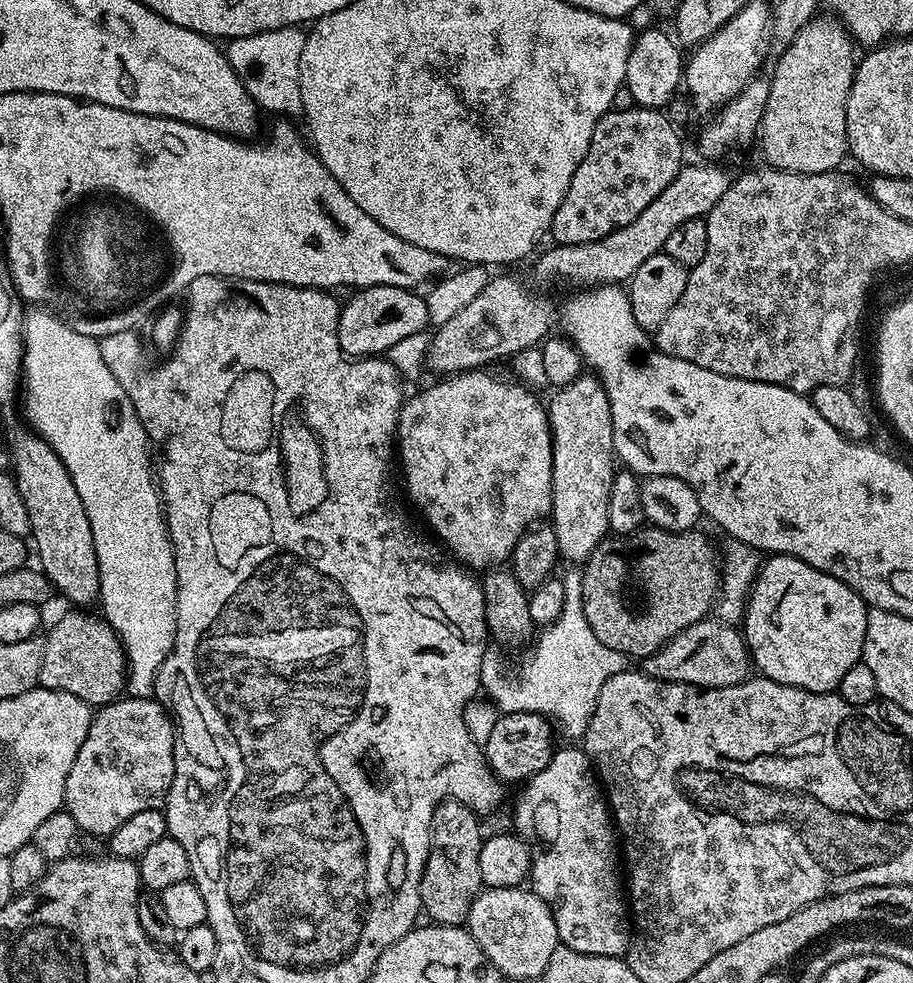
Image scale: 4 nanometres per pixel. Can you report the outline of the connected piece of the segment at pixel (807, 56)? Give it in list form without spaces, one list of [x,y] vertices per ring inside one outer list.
[[[835,19],[832,20],[809,20],[808,25],[779,53],[776,69],[770,75],[770,94],[766,98],[758,133],[758,145],[767,167],[798,174],[822,174],[839,169],[844,152],[846,156],[849,151],[846,102],[858,60],[855,55],[852,57],[852,37]]]

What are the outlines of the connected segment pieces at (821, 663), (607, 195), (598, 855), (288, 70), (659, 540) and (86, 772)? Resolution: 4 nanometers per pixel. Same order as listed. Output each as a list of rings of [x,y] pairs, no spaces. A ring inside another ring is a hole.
[[[769,555],[748,593],[742,635],[761,677],[807,692],[839,689],[850,666],[861,663],[869,607],[850,586],[793,556]]]
[[[639,106],[617,107],[609,110],[602,118],[598,118],[598,126],[594,126],[594,134],[590,138],[590,146],[586,150],[586,158],[574,170],[574,178],[570,178],[570,190],[566,190],[566,198],[562,198],[562,206],[558,206],[558,214],[554,214],[550,236],[556,244],[585,244],[606,238],[614,230],[634,222],[670,182],[680,173],[685,163],[684,148],[680,145],[680,136],[676,128],[664,117],[663,111]]]
[[[580,746],[553,751],[548,766],[527,781],[523,788],[524,793],[516,800],[514,828],[521,840],[540,840],[540,845],[534,848],[530,888],[547,902],[553,912],[559,943],[570,950],[578,950],[578,954],[623,957],[632,941],[632,932],[626,892],[622,887],[622,868],[618,863],[618,832],[587,752]]]
[[[295,27],[279,28],[269,32],[259,32],[249,36],[238,36],[231,41],[232,44],[226,48],[226,55],[234,74],[242,82],[242,86],[250,94],[250,98],[261,109],[268,112],[277,112],[275,115],[280,118],[296,118],[303,113],[302,90],[300,89],[300,45],[301,41],[296,40],[297,29]]]
[[[645,526],[631,536],[613,535],[606,538],[583,561],[580,585],[586,622],[598,638],[606,642],[610,650],[618,650],[629,658],[643,658],[654,654],[670,638],[674,638],[686,626],[705,619],[713,611],[720,591],[721,565],[718,563],[718,552],[700,533],[671,532]]]
[[[128,696],[97,707],[86,734],[86,742],[82,742],[82,750],[78,750],[78,758],[74,758],[70,774],[66,774],[63,811],[74,818],[81,833],[89,832],[92,836],[107,838],[114,834],[114,830],[118,830],[118,826],[122,826],[122,822],[126,822],[126,818],[142,810],[163,809],[174,778],[175,741],[172,718],[155,698],[143,700]]]

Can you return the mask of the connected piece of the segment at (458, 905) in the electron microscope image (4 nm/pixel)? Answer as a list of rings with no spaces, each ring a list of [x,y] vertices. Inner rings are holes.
[[[446,799],[436,805],[432,827],[432,845],[420,883],[420,907],[431,923],[460,926],[467,921],[471,904],[482,891],[478,870],[480,816],[469,805]]]

